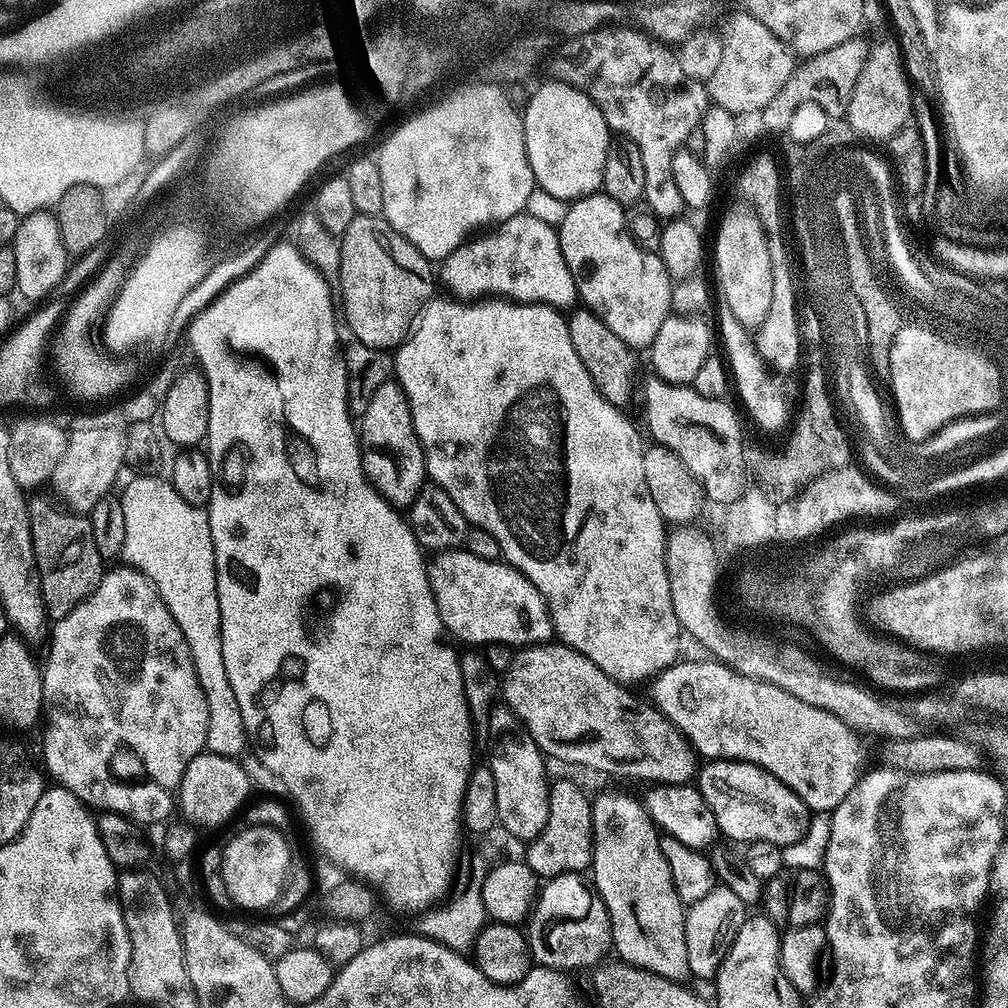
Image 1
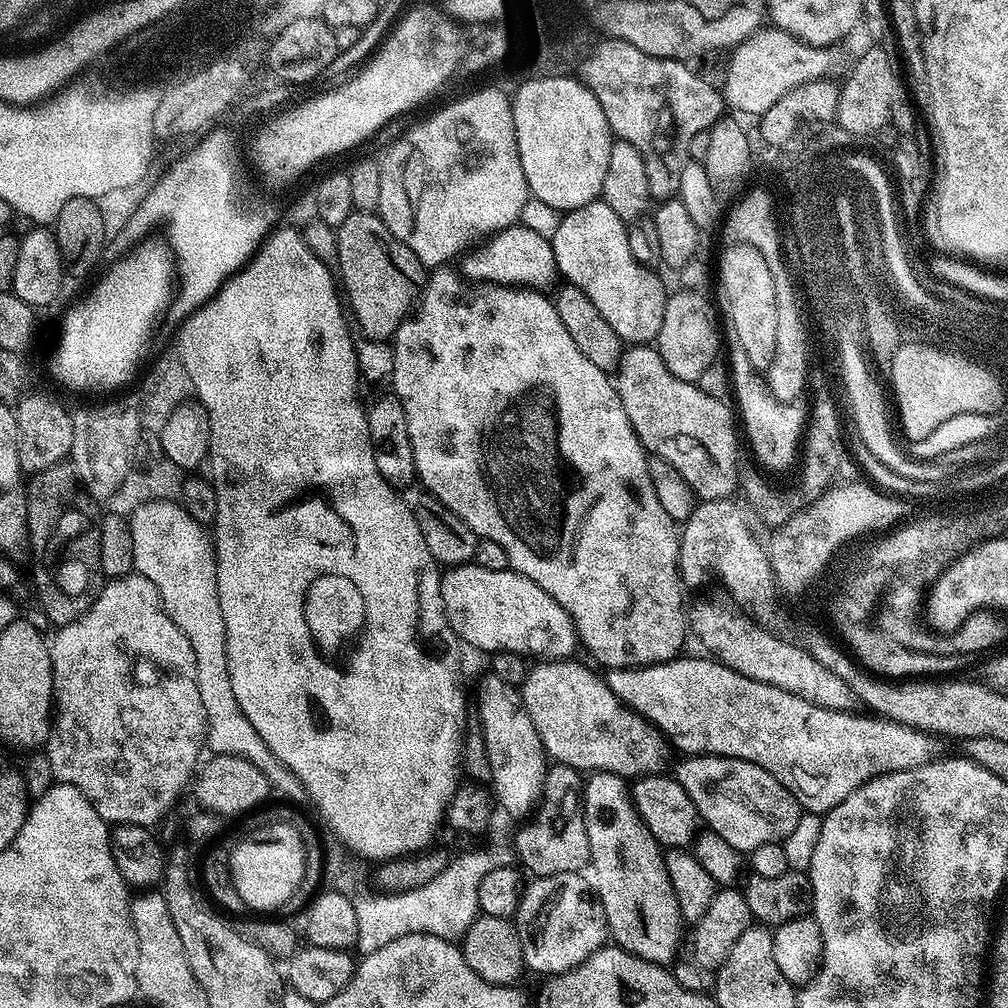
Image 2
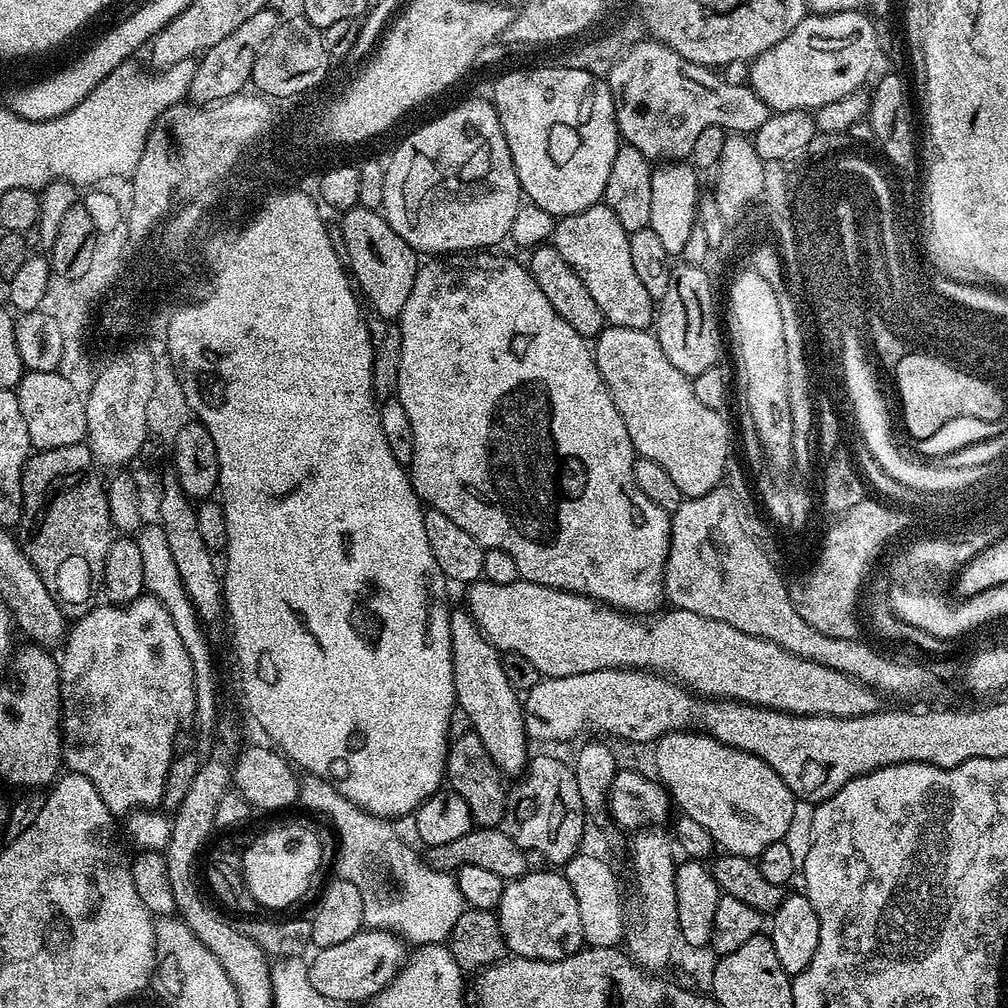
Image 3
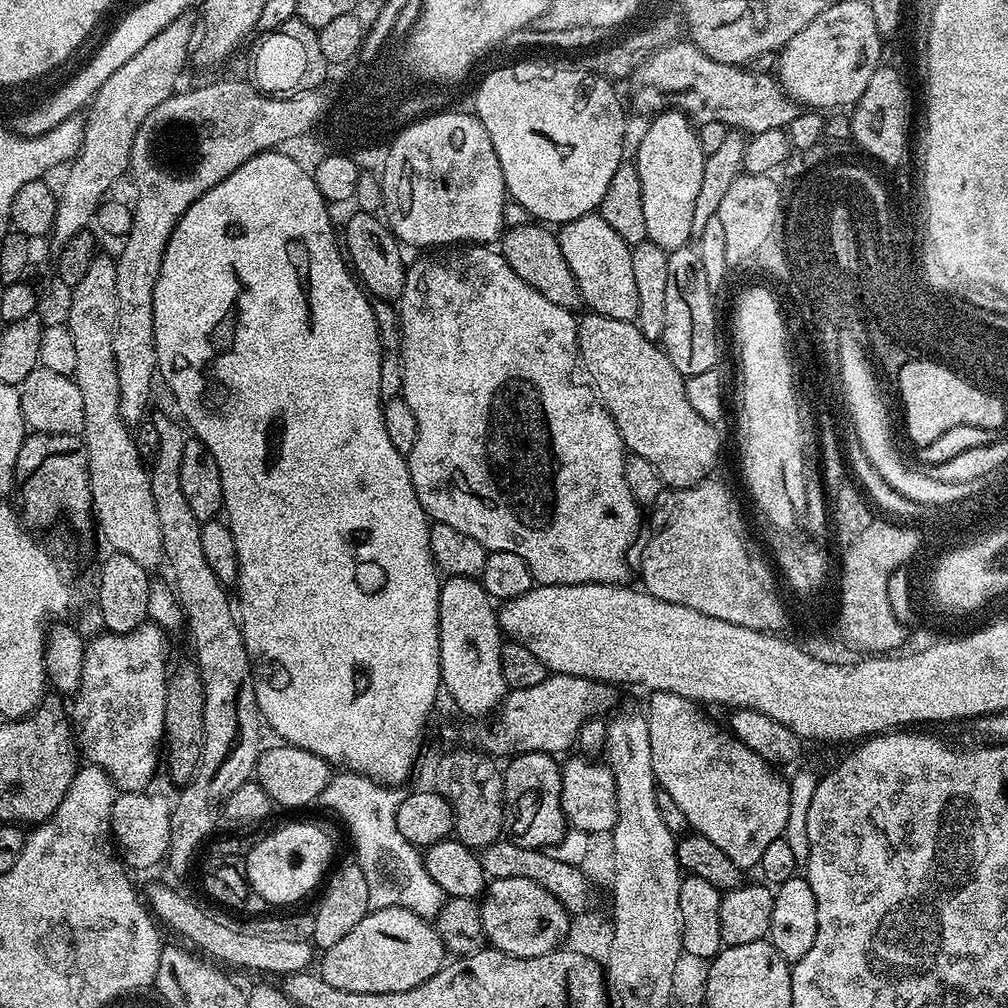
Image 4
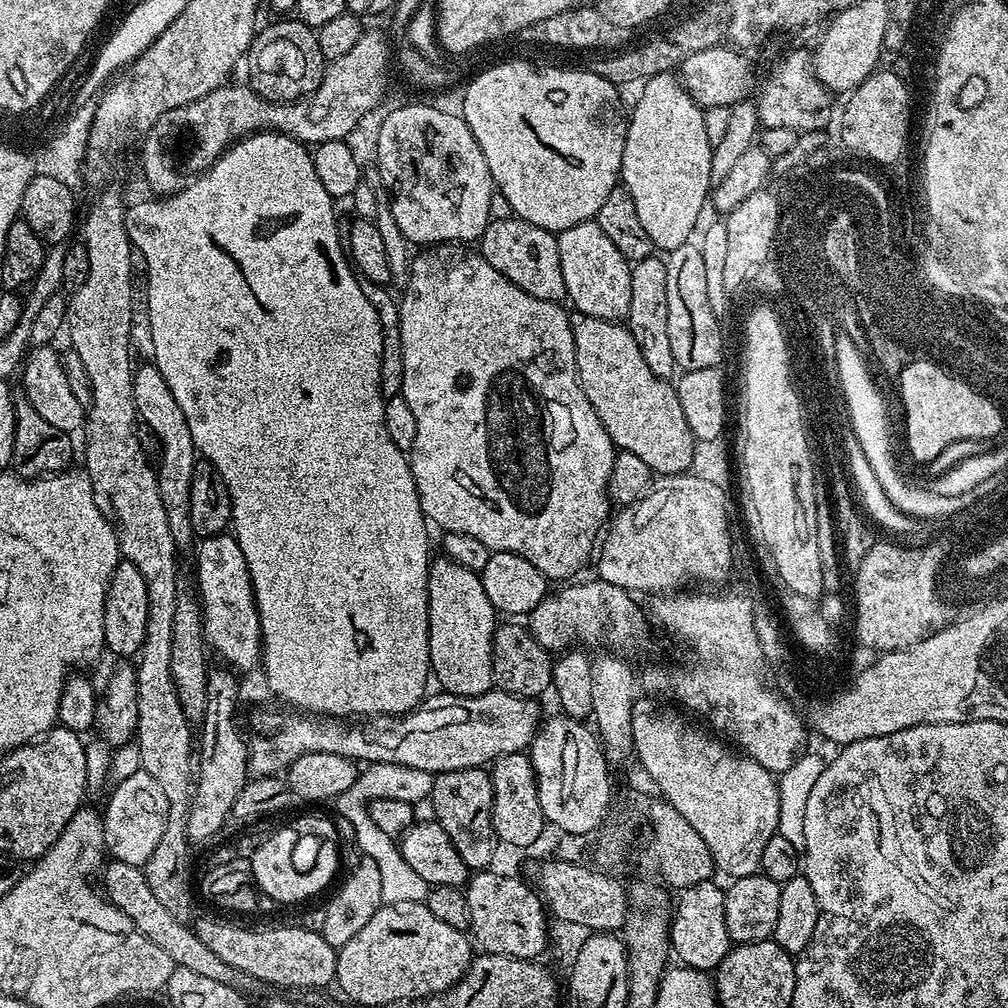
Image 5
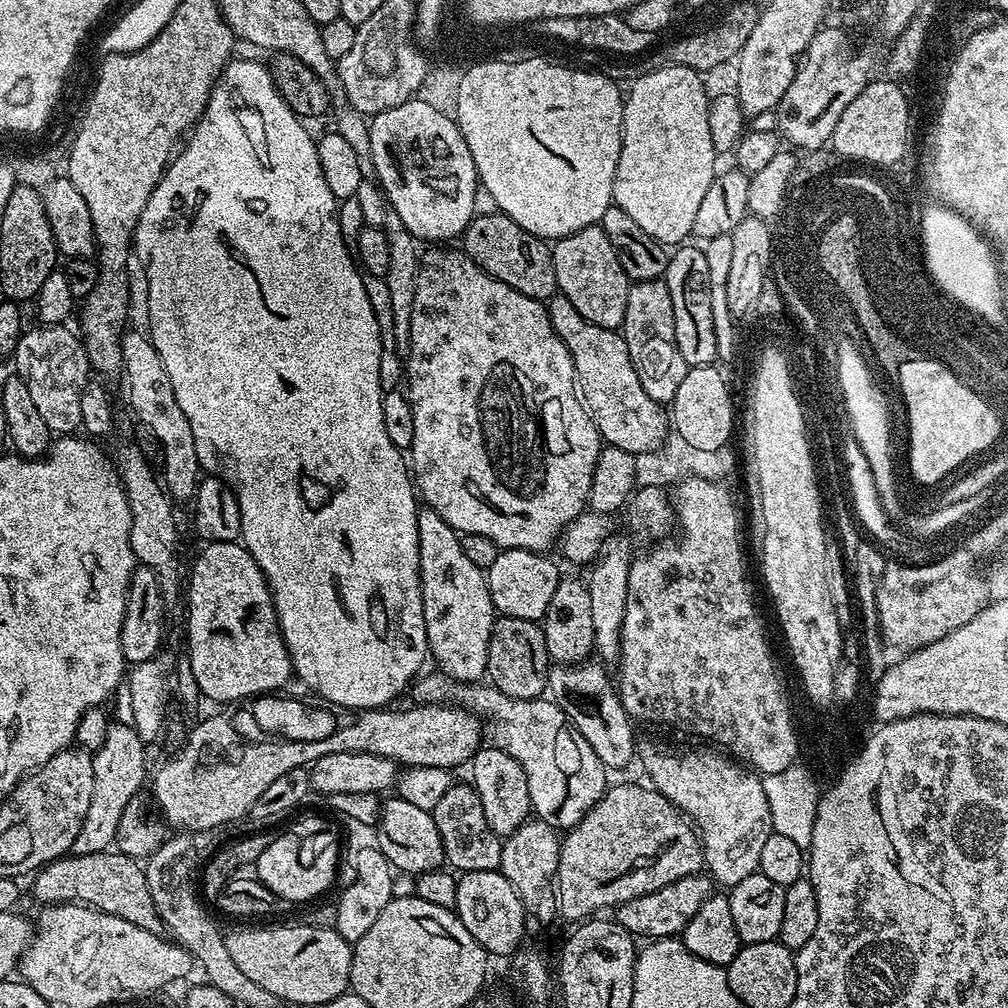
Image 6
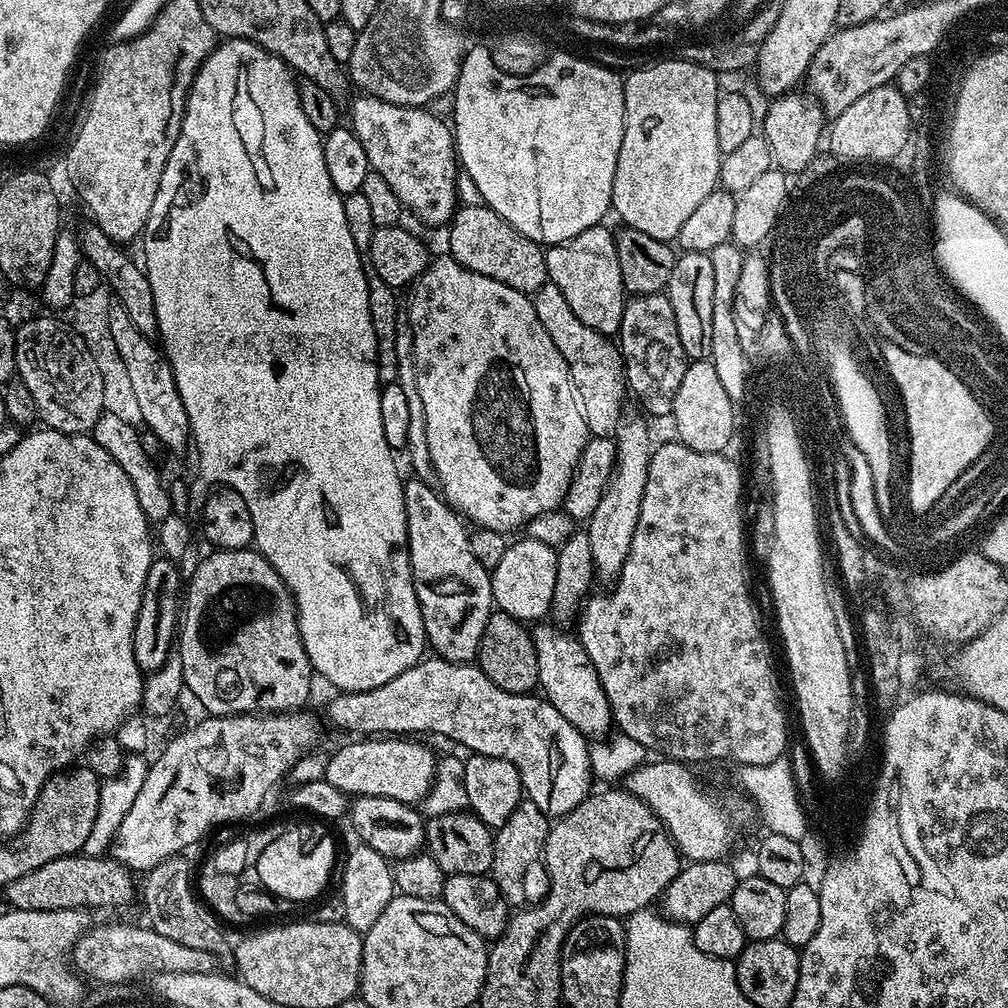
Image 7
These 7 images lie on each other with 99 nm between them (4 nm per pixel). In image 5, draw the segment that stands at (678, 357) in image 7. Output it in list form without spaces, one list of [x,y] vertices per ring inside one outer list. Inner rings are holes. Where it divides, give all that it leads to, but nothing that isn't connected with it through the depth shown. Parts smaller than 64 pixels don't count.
[[[656,254],[647,256],[631,265],[630,310],[626,317],[626,327],[630,330],[630,334],[634,334],[634,342],[638,342],[638,350],[642,350],[642,358],[646,358],[646,366],[650,366],[655,376],[668,378],[671,377],[671,372],[677,371],[677,366],[674,350],[670,350],[670,330],[666,327],[666,314],[668,313],[666,310],[666,270],[668,266],[661,257],[659,260],[658,256]]]

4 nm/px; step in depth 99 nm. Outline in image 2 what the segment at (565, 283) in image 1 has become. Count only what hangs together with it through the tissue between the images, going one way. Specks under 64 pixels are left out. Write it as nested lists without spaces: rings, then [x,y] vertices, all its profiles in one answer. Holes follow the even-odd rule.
[[[519,226],[503,228],[487,242],[469,251],[463,260],[463,275],[473,282],[511,284],[521,288],[544,290],[547,289],[547,284],[558,276],[551,239]]]

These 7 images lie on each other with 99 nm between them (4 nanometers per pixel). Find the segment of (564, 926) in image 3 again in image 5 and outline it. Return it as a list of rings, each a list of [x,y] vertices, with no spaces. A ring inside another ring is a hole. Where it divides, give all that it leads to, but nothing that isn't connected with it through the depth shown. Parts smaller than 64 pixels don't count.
[[[480,870],[469,879],[463,889],[468,907],[468,928],[470,936],[485,953],[493,952],[499,956],[513,956],[519,960],[536,960],[549,947],[550,920],[546,915],[546,904],[531,887],[529,889],[520,880],[512,876],[495,876],[495,871]]]

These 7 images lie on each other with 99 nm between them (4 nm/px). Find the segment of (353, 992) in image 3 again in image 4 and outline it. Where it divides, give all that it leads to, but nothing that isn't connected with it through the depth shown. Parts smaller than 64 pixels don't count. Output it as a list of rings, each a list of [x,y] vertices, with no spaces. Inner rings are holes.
[[[405,908],[368,911],[346,938],[323,949],[321,956],[320,976],[330,986],[338,986],[338,990],[354,990],[358,994],[410,990],[434,978],[446,963],[446,949],[435,927],[425,917]]]

